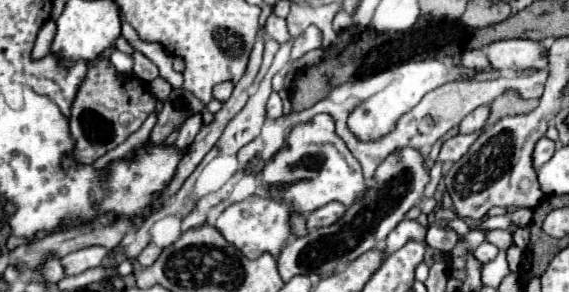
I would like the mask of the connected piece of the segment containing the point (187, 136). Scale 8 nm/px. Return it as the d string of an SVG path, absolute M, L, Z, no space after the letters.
M196 113L196 115L190 115L186 121L184 121L184 125L182 125L182 129L180 129L180 135L178 135L178 139L176 139L176 147L188 147L192 141L194 141L194 137L196 137L196 133L200 131L200 127L202 127L202 113Z

